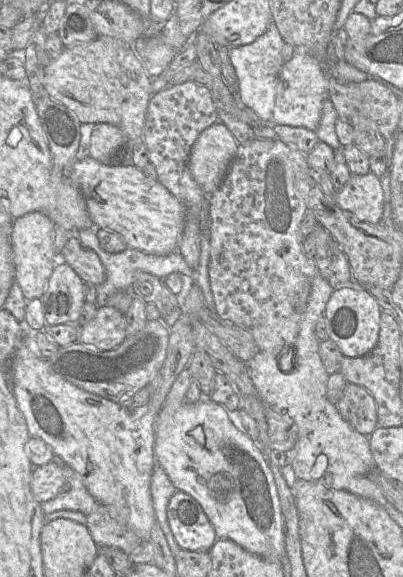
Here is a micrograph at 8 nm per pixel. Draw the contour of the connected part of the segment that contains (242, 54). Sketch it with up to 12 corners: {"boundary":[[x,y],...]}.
{"boundary":[[274,22],[231,48],[236,95],[272,124],[285,42]]}

